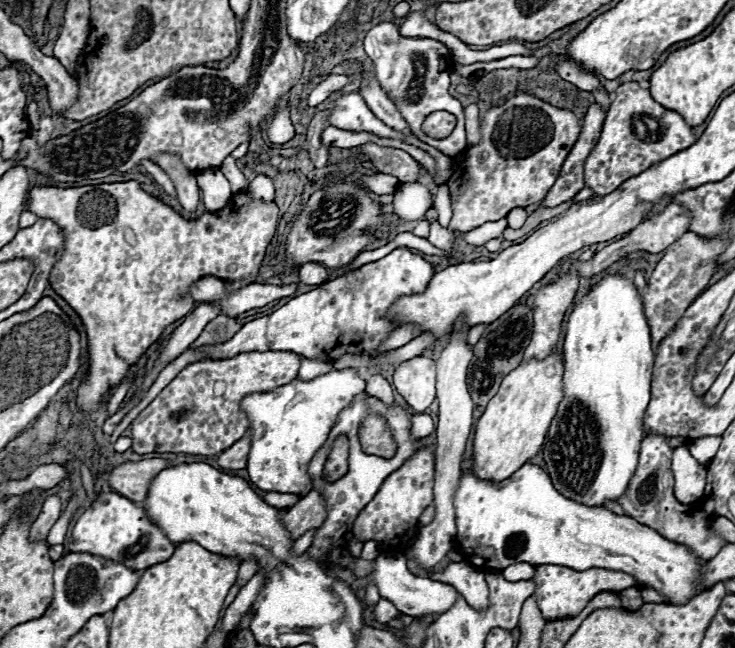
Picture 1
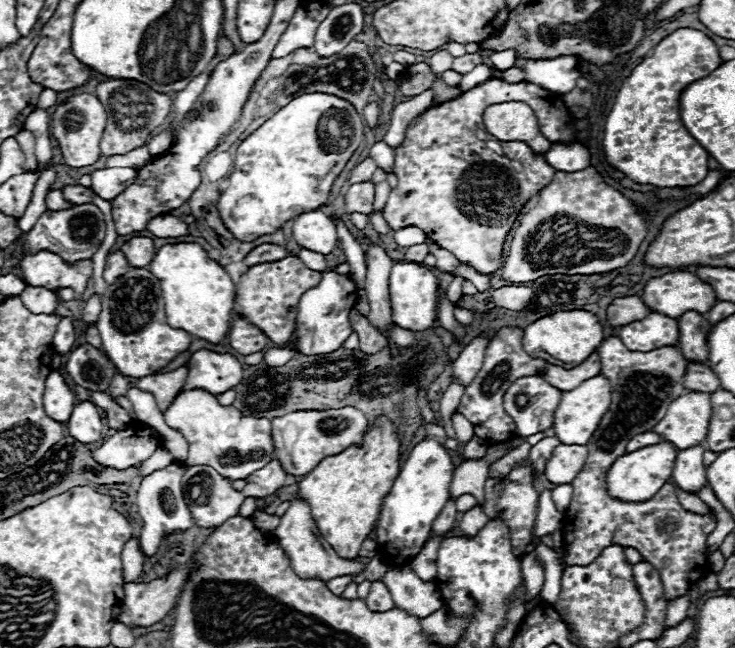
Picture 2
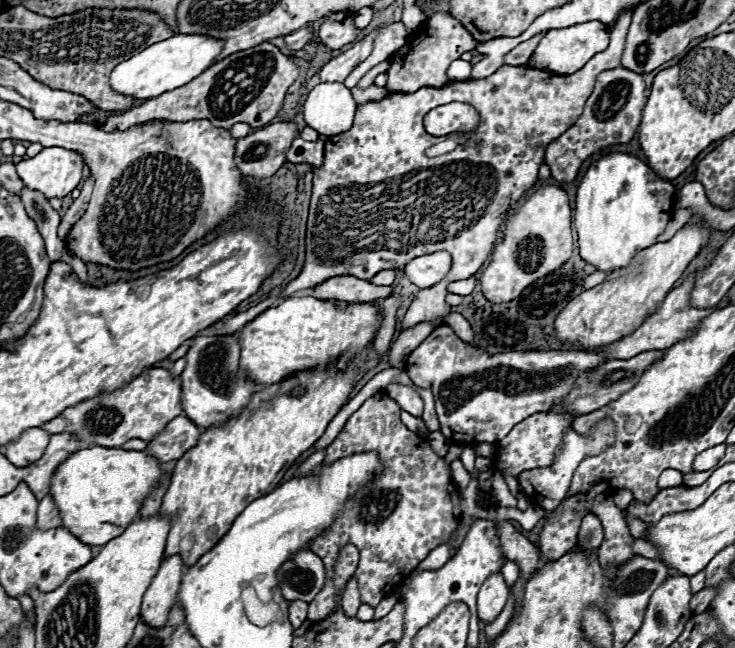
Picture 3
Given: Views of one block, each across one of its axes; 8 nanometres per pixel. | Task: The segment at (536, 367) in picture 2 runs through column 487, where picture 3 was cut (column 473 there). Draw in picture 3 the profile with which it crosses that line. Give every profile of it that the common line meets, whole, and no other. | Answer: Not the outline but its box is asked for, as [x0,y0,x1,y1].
[406,326,610,444]

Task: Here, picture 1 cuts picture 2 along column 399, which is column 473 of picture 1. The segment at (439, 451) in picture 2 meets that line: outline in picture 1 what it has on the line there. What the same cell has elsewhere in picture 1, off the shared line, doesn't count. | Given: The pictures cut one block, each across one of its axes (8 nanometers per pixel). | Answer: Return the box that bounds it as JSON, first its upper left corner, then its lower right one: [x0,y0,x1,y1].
[454,462,708,606]

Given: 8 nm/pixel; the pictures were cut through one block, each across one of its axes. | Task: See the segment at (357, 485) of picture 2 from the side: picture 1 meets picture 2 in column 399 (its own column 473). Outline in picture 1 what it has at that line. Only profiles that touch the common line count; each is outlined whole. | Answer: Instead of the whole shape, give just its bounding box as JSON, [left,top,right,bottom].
[472,352,564,480]

